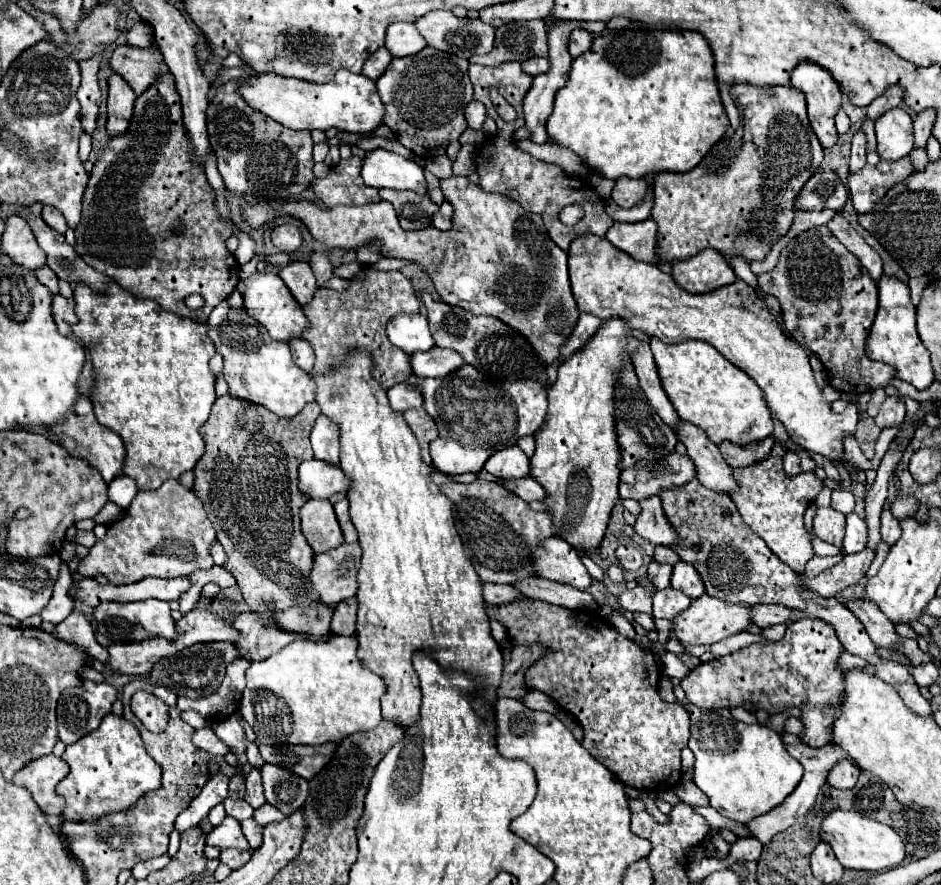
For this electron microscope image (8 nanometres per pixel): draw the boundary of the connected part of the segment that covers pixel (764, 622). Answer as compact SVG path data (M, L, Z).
M760 604L752 608L752 624L760 628L782 624L788 620L788 616L790 616L790 610L780 604Z

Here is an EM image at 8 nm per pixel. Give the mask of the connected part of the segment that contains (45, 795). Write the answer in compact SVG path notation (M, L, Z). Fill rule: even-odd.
M48 754L18 770L12 782L16 786L28 788L44 814L60 816L64 810L64 798L56 794L56 784L64 780L66 774L68 764L62 758Z

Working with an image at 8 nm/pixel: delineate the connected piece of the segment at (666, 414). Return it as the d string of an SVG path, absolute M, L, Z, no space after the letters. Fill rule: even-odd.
M640 342L638 350L632 354L632 364L636 370L636 376L640 380L640 386L644 390L644 394L648 396L648 402L654 406L654 410L660 414L660 418L668 424L668 426L676 426L678 424L678 414L674 410L674 406L670 404L660 378L658 378L658 370L650 352L648 342Z

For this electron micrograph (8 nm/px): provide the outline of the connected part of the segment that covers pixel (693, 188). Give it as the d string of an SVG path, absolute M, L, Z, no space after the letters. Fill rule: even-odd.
M732 84L730 94L742 116L742 124L736 134L726 138L726 142L720 140L694 170L658 172L654 176L652 218L658 224L658 256L662 262L680 262L706 248L718 250L728 260L736 254L742 254L748 262L764 260L772 244L790 230L794 220L794 198L822 164L822 146L808 122L806 98L800 90L786 86L758 88Z

